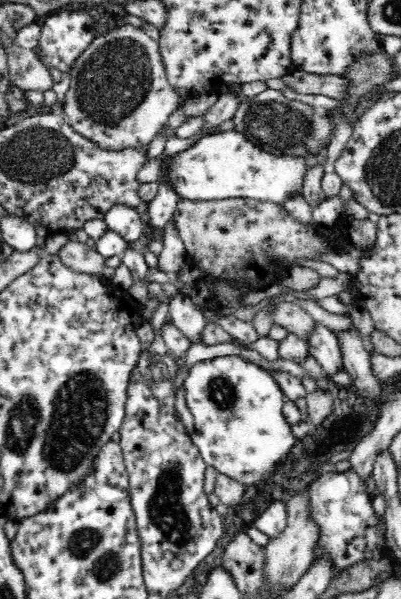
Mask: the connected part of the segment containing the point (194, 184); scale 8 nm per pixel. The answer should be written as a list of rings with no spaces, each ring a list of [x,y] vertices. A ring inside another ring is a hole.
[[[235,129],[214,132],[202,136],[186,151],[165,158],[161,164],[161,177],[158,183],[170,185],[184,201],[218,201],[243,198],[283,205],[293,196],[303,191],[304,178],[311,167],[324,165],[327,161],[328,145],[318,157],[275,157],[260,146],[252,144],[244,134]]]

